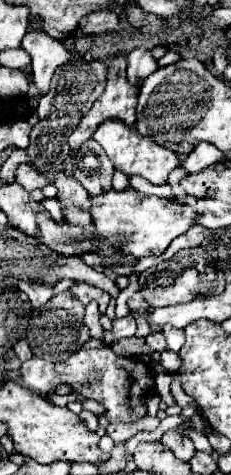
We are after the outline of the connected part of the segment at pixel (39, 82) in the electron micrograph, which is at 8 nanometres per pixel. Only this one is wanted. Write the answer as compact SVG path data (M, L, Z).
M30 30L22 40L22 48L32 58L34 84L46 94L54 70L60 64L66 64L72 60L70 44L62 40L52 40L52 36L48 36L46 32Z

